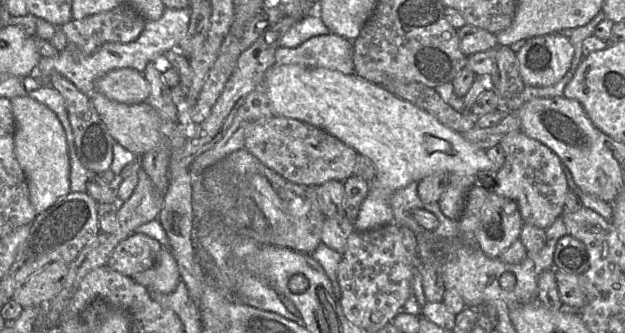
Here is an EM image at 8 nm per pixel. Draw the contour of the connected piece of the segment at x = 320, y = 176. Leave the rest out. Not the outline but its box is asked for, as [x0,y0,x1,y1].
[244,116,358,186]

